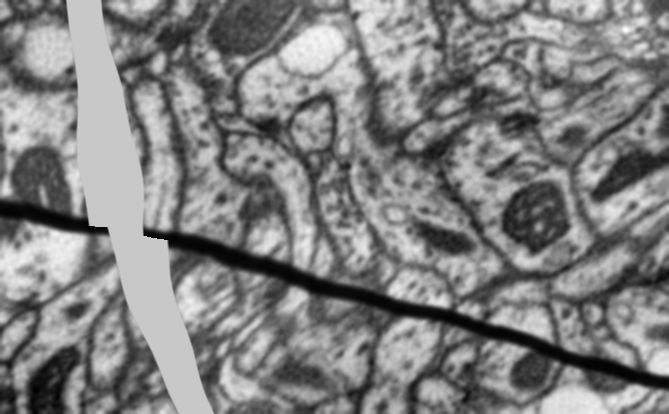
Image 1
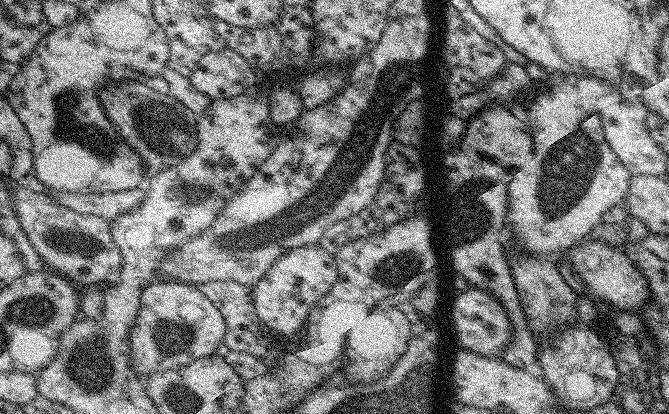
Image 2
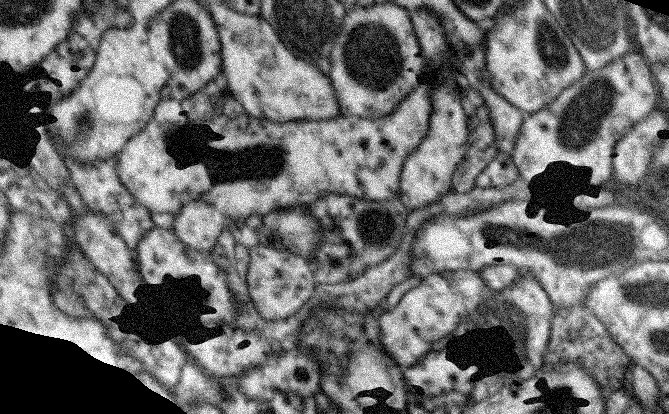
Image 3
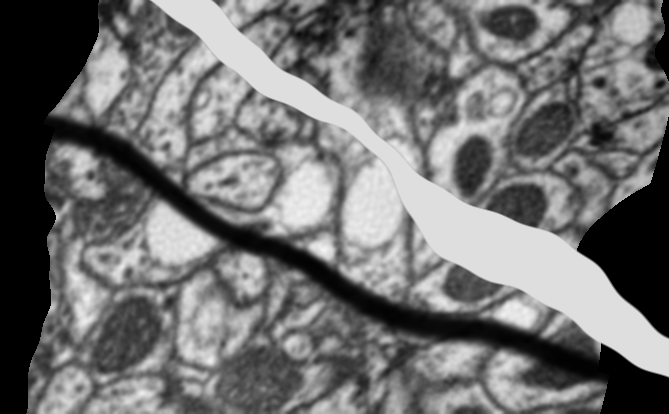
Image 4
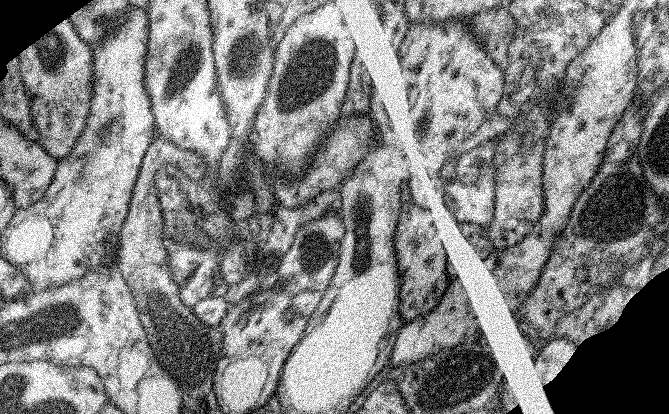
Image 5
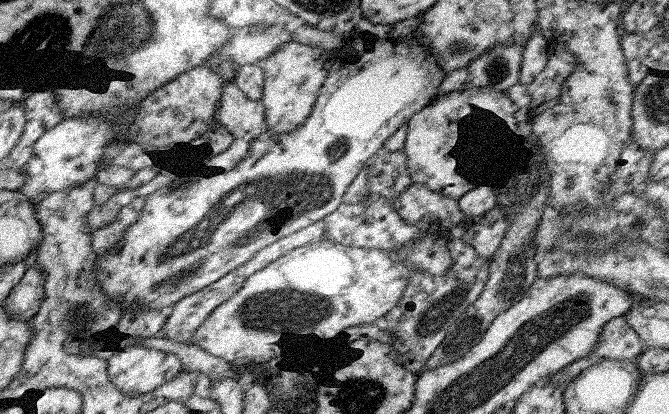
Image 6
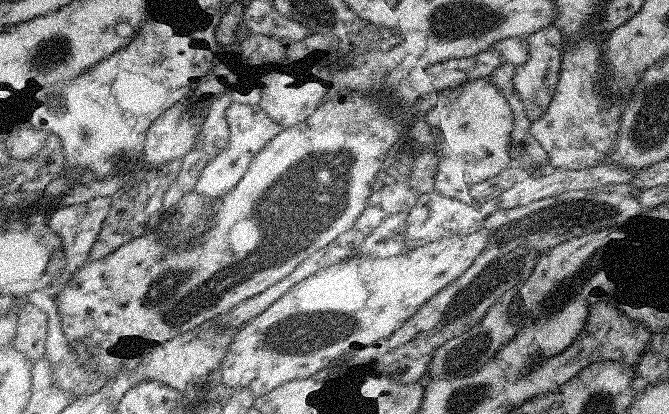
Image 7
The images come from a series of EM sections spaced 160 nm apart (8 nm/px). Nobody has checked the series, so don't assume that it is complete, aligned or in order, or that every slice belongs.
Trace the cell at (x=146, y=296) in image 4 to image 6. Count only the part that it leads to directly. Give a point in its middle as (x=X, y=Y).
(x=499, y=69)

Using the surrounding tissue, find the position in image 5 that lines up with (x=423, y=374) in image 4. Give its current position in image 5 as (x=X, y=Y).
(x=90, y=206)

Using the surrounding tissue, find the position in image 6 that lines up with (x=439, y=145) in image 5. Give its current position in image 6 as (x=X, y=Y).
(x=223, y=189)

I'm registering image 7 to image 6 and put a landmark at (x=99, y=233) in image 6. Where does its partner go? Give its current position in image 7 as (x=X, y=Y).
(x=102, y=257)

